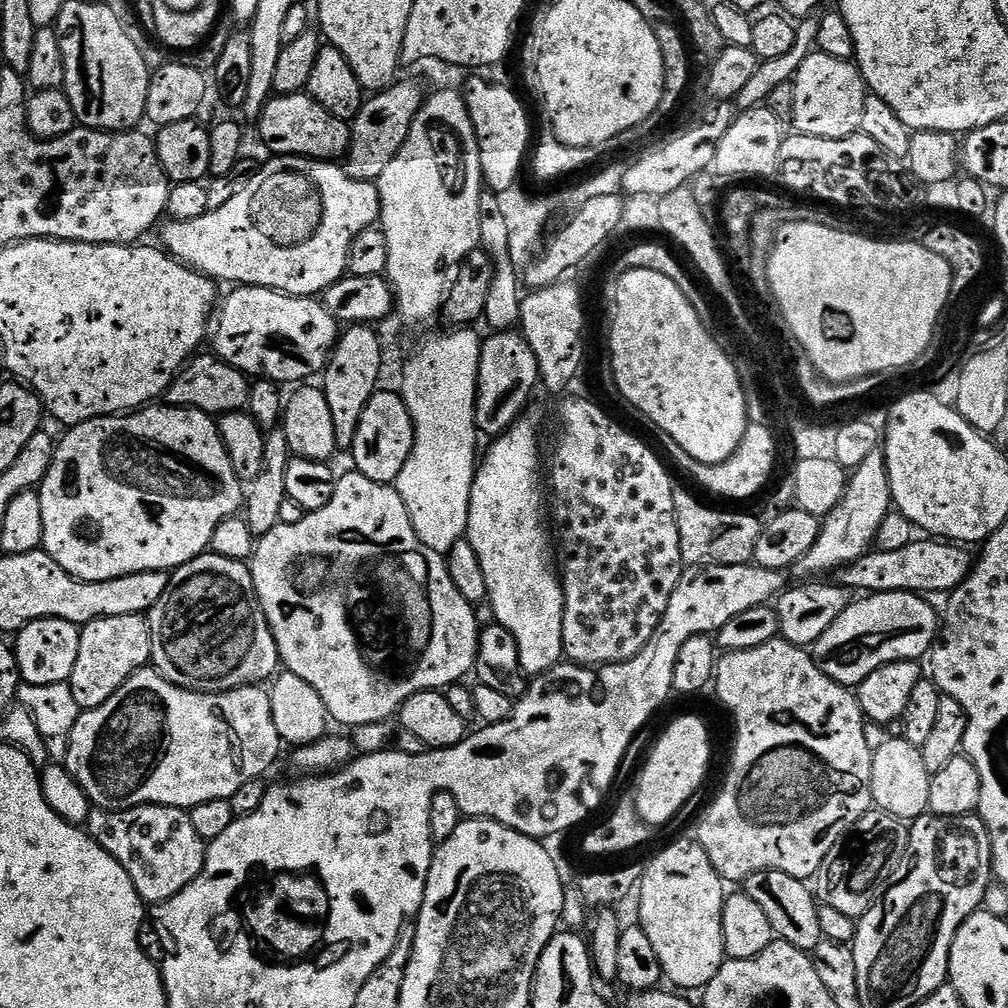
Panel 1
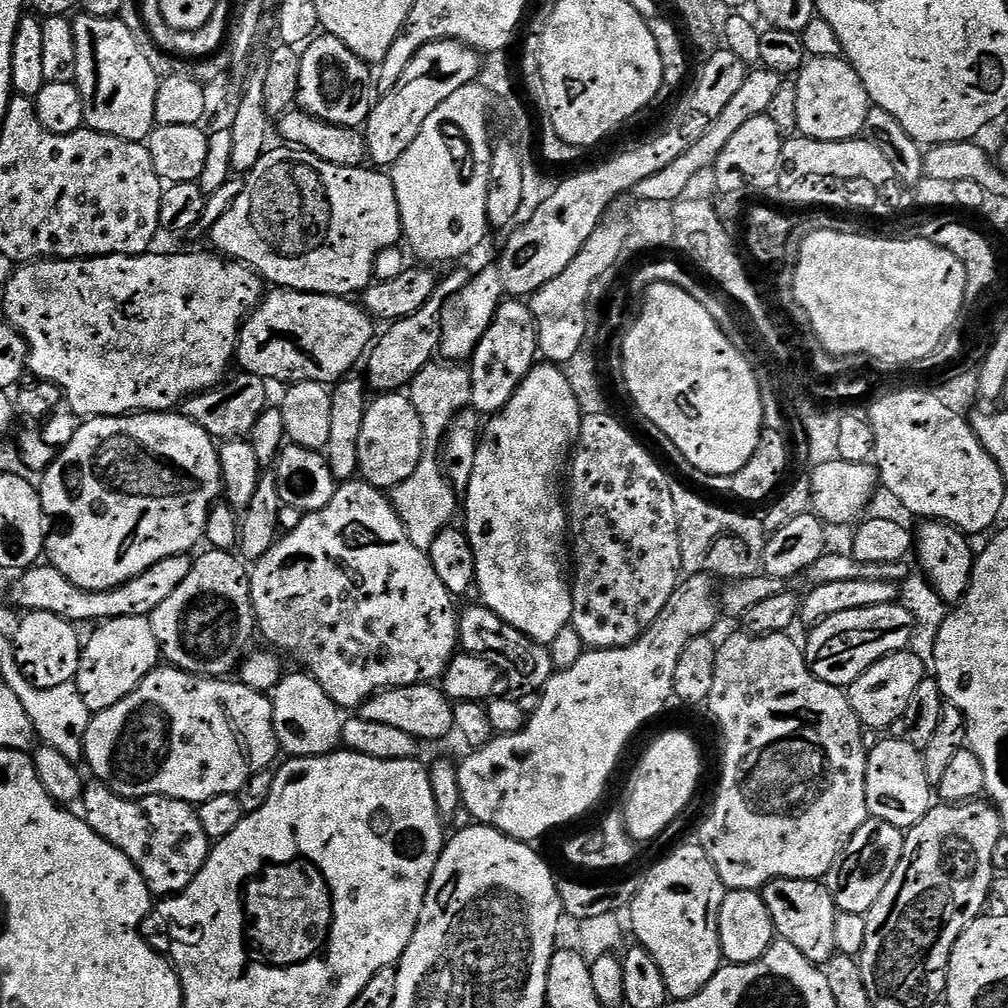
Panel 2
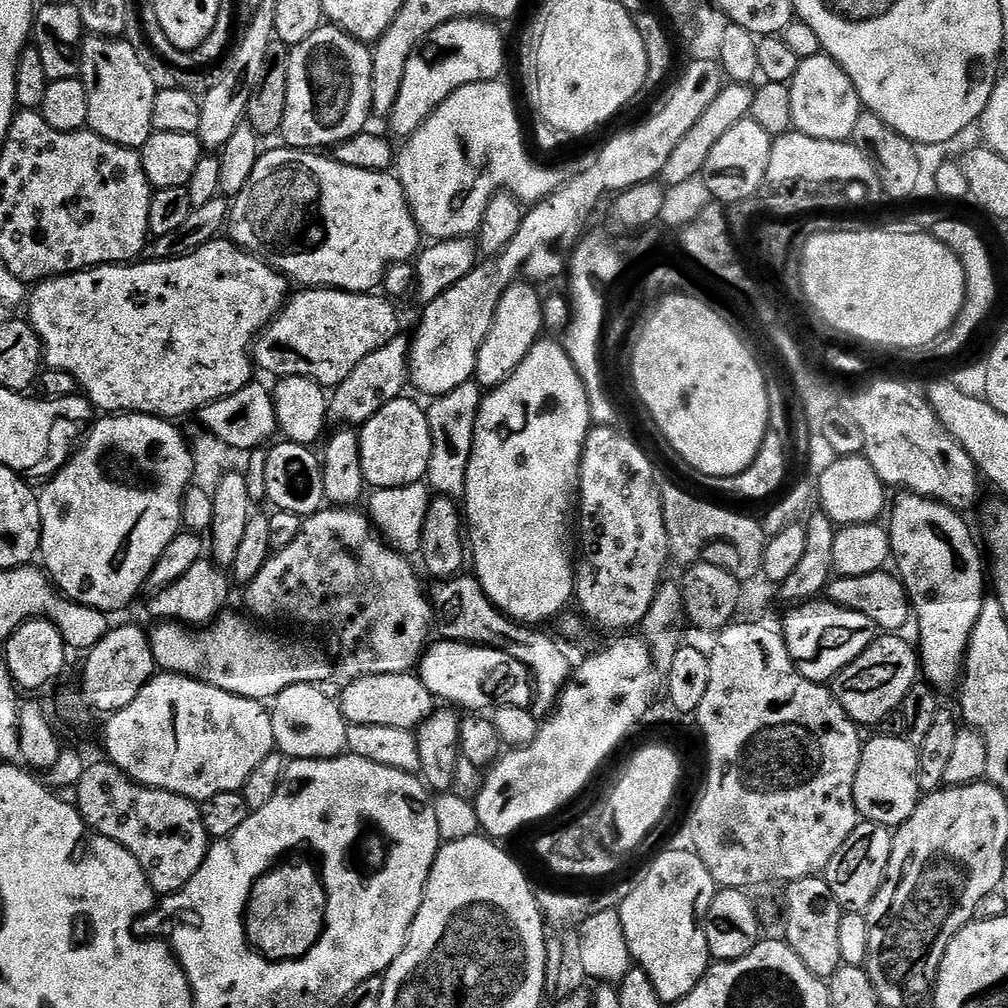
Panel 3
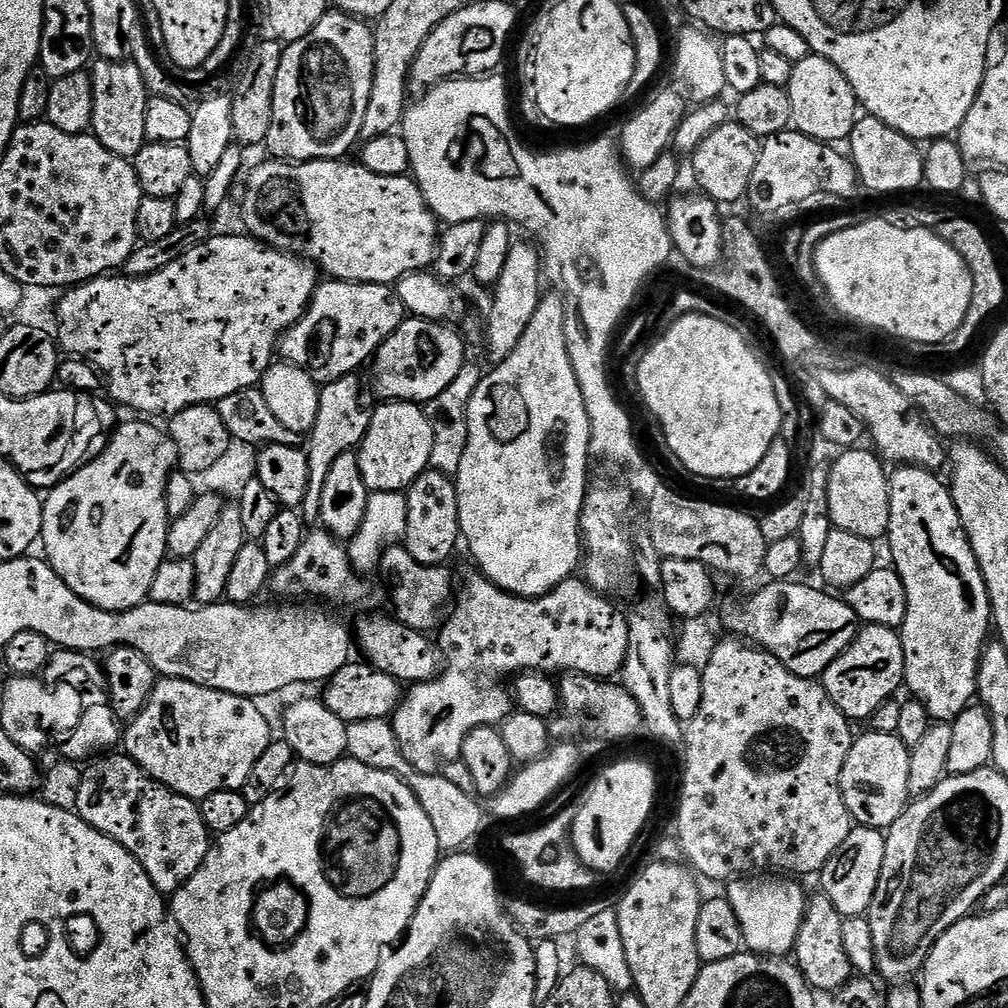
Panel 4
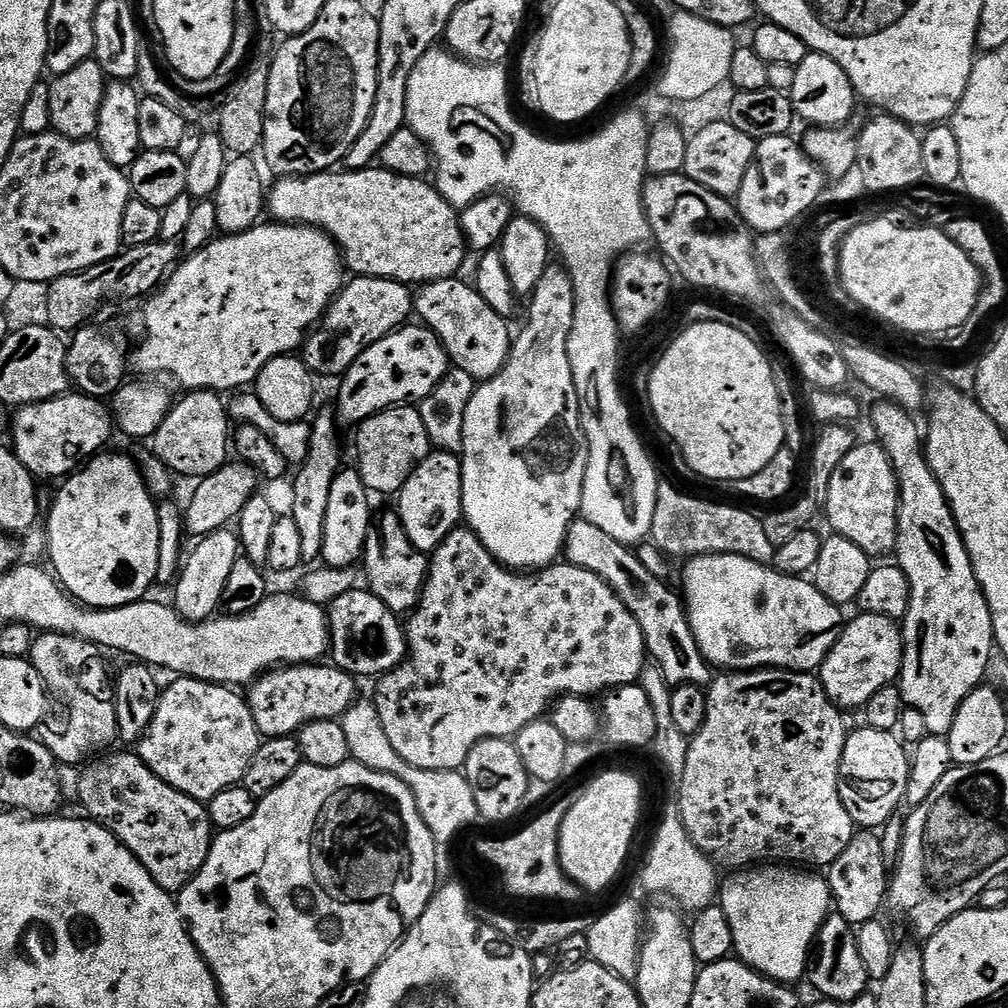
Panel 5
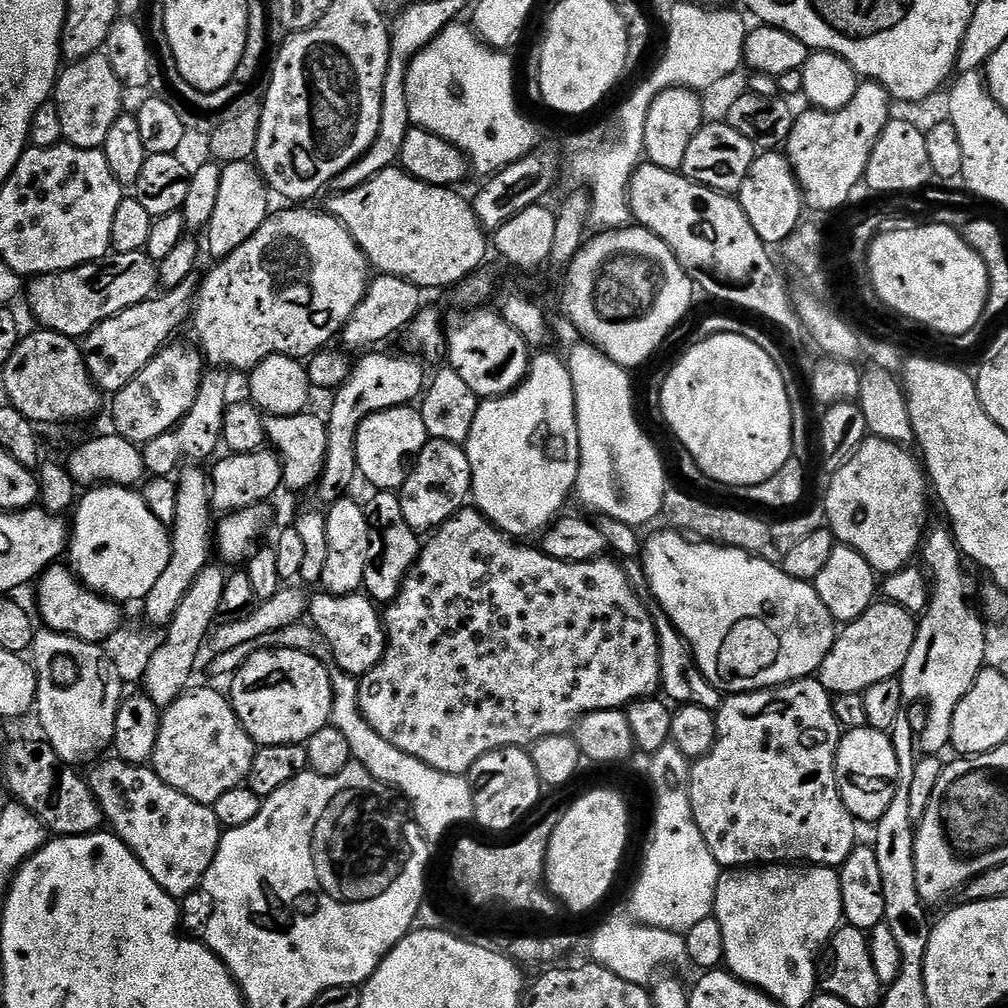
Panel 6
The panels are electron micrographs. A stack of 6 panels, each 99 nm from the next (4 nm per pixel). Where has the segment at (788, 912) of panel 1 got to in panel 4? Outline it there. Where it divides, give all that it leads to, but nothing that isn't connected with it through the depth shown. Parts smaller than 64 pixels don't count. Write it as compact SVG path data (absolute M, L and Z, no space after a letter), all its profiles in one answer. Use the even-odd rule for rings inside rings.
M823 894L814 895L808 902L808 914L804 917L804 924L796 939L794 949L794 963L799 968L806 982L817 993L829 992L835 994L846 987L853 979L854 973L850 964L850 957L846 954L846 945L842 940L842 926L845 917L830 902L830 898Z

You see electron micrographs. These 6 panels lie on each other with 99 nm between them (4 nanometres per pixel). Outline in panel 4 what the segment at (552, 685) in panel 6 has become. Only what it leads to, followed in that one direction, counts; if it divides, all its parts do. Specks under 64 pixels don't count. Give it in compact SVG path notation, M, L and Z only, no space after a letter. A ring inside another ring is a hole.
M475 575L465 578L464 589L461 592L459 589L455 601L456 609L454 604L446 623L439 629L438 647L446 657L440 675L432 680L424 680L421 684L411 685L407 689L406 699L390 717L402 752L414 770L422 770L422 774L443 773L447 764L460 760L462 746L470 730L478 730L482 726L499 726L512 715L513 693L509 689L507 692L504 688L496 688L507 676L515 678L526 672L560 672L612 678L624 667L630 647L628 616L624 612L620 613L608 601L611 599L605 593L595 592L583 578L564 580L544 596L515 596L512 592L502 590L487 576Z

